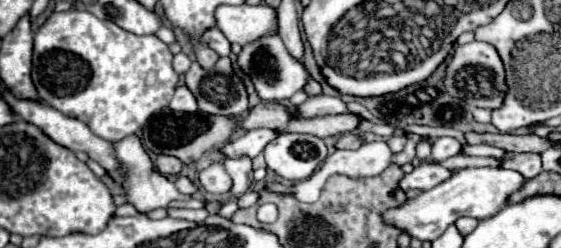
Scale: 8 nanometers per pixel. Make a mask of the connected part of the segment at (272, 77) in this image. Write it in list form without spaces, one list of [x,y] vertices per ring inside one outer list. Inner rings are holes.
[[[279,35],[263,37],[251,45],[245,45],[239,53],[239,67],[253,79],[259,97],[265,101],[289,99],[293,93],[301,91],[307,81],[307,69],[287,53]]]

